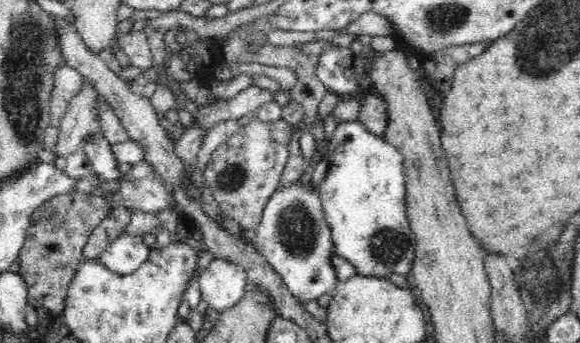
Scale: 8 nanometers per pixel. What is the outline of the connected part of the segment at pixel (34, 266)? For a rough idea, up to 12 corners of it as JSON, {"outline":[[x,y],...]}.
{"outline":[[84,192],[31,215],[27,304],[58,318],[89,235],[114,208]]}

